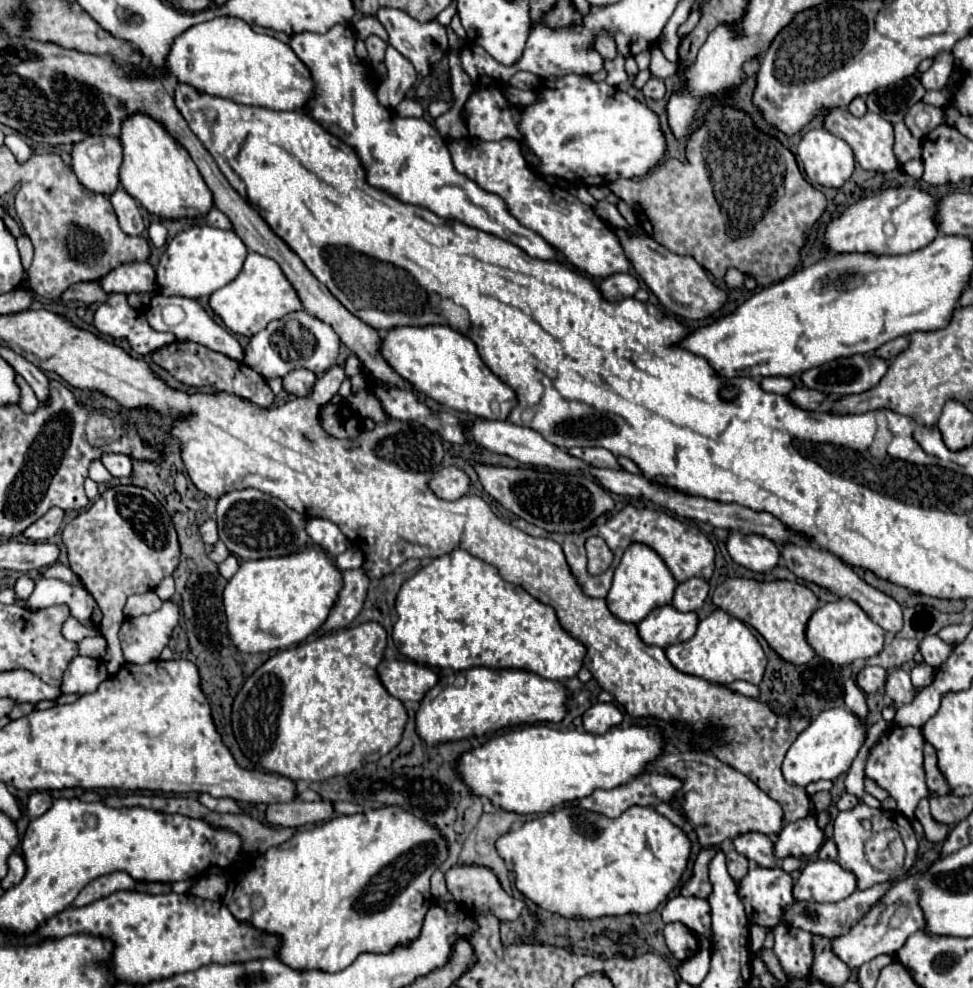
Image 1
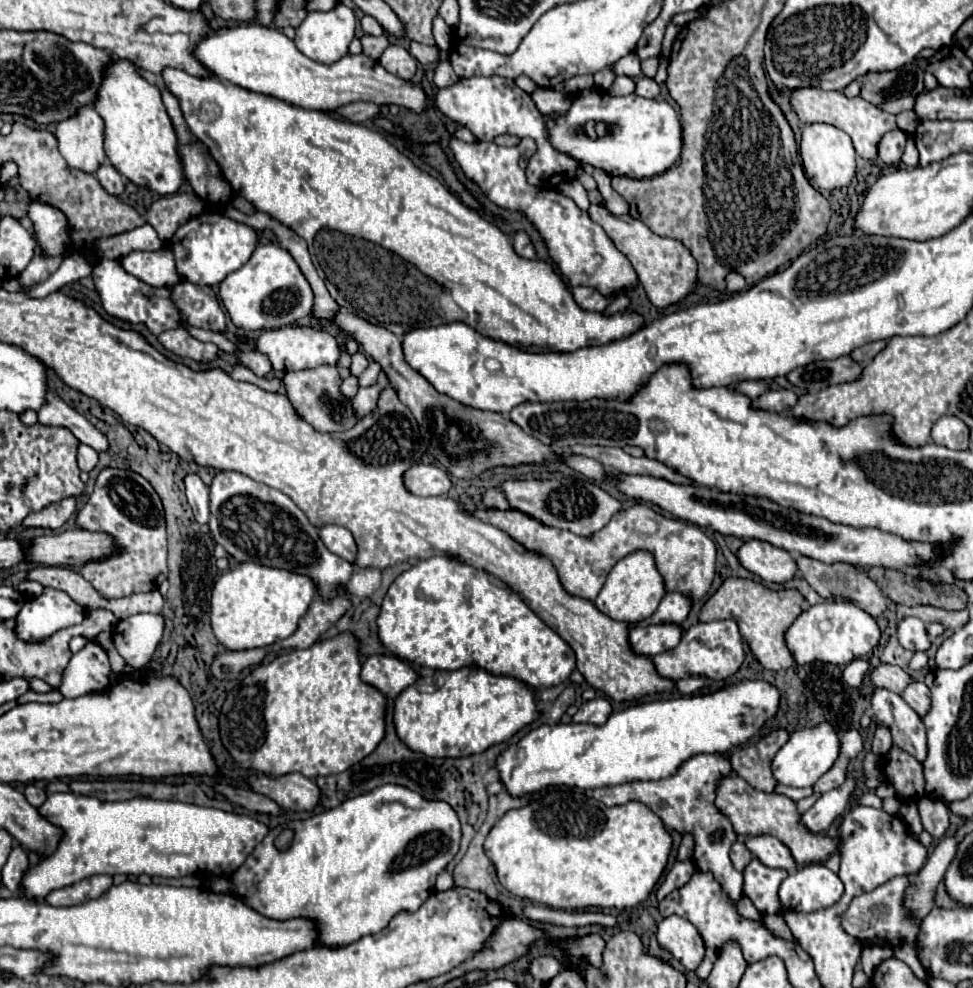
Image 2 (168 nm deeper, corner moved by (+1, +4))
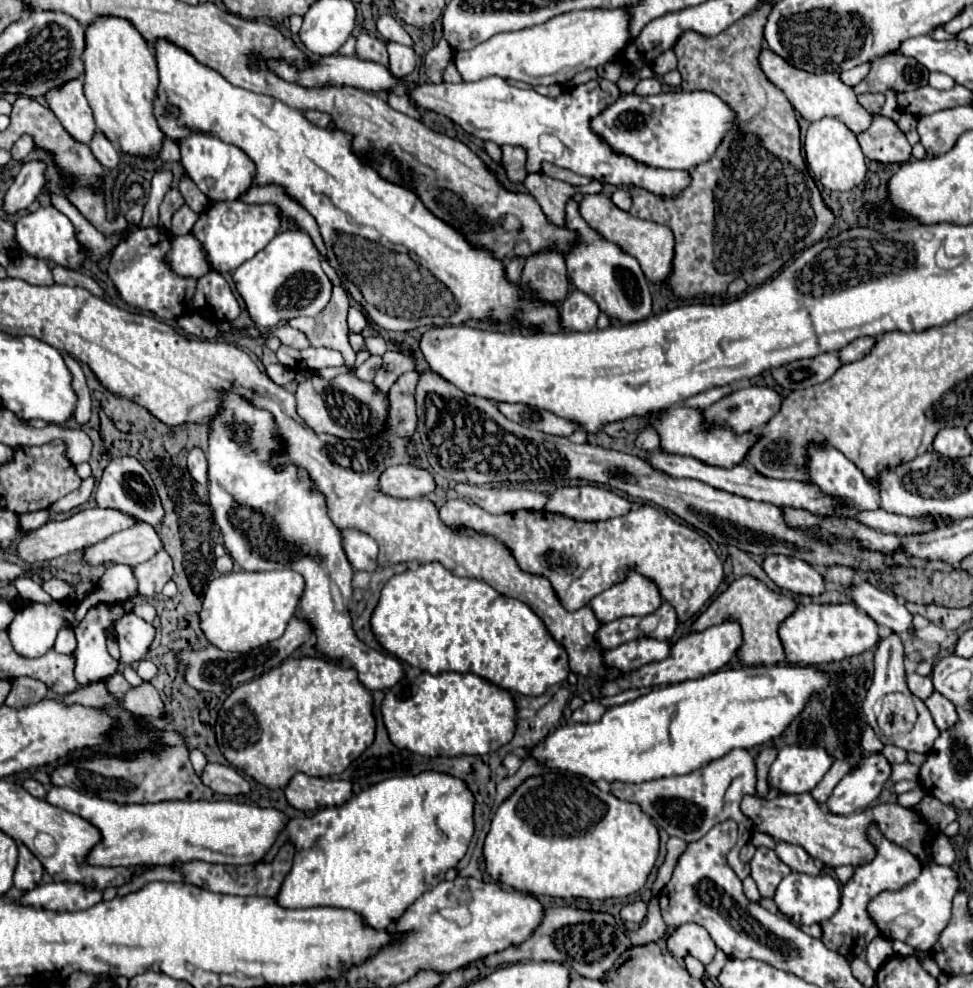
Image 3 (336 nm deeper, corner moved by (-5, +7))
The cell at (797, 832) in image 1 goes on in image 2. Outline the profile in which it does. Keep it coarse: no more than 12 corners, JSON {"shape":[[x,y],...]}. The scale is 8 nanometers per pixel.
{"shape":[[854,779],[820,795],[800,823],[810,833],[828,827],[846,811]]}

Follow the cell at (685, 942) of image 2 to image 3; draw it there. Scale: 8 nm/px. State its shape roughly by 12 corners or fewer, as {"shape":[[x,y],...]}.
{"shape":[[698,924],[676,928],[666,940],[676,958],[692,954],[704,966],[716,954],[710,934]]}

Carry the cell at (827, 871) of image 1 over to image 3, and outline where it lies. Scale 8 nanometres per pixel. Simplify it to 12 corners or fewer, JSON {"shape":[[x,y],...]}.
{"shape":[[792,872],[774,902],[790,922],[810,926],[840,906],[828,874]]}

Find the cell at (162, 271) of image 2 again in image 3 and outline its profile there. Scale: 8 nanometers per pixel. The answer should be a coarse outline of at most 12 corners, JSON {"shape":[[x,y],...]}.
{"shape":[[194,234],[174,238],[168,262],[180,276],[210,272]]}

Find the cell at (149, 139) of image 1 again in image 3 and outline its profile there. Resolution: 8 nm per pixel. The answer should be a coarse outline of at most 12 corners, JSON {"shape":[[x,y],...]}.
{"shape":[[134,24],[86,26],[84,94],[98,130],[150,156],[156,60]]}

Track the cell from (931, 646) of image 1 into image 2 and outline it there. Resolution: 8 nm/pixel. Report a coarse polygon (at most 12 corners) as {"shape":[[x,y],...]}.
{"shape":[[920,619],[898,625],[900,645],[910,651],[932,647],[926,625]]}

